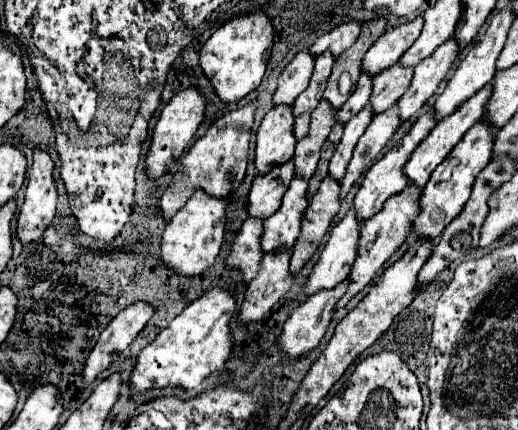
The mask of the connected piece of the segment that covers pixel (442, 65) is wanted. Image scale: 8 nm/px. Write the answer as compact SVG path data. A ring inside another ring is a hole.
M450 38L432 56L428 56L414 68L410 90L406 90L404 96L398 100L400 124L410 120L416 112L420 112L422 106L434 96L440 82L446 78L450 66L458 58L456 50L458 50L458 44L454 38Z

